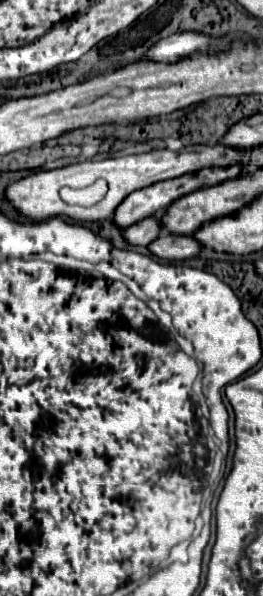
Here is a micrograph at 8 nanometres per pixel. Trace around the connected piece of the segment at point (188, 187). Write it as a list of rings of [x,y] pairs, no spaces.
[[[230,166],[230,168],[206,168],[206,170],[200,170],[198,174],[184,174],[180,178],[172,178],[172,180],[164,180],[164,182],[158,182],[158,184],[152,184],[148,188],[142,188],[142,190],[136,190],[132,192],[128,198],[124,198],[124,202],[116,208],[114,216],[112,216],[112,222],[124,230],[152,214],[160,214],[166,206],[170,206],[170,202],[174,202],[176,198],[184,196],[184,194],[190,194],[194,192],[196,188],[200,188],[202,184],[220,184],[224,180],[230,180],[230,178],[236,178],[238,174],[242,172],[240,166]]]

